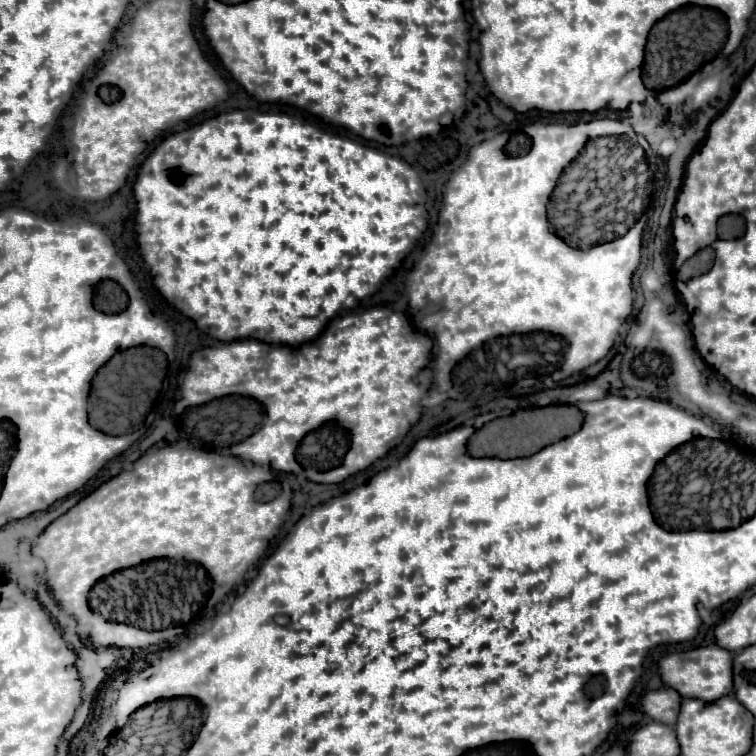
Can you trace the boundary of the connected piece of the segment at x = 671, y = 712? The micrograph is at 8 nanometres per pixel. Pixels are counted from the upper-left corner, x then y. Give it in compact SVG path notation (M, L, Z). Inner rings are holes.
M672 688L652 690L642 698L642 708L652 720L672 726L676 724L676 718L680 712L680 700L682 696Z

